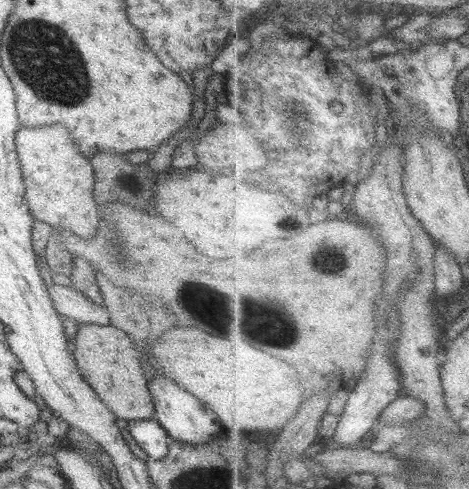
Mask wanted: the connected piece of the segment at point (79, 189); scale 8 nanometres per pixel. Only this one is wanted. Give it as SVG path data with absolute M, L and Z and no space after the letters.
M64 125L21 126L15 134L15 149L26 189L24 198L35 220L51 227L60 226L84 240L92 240L101 221L100 205L93 196L93 166L80 147Z

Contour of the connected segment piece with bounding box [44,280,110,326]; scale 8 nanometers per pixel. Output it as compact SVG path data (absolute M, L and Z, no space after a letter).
M50 280L44 282L52 306L61 316L70 317L79 323L110 325L107 309L92 302L85 294L74 288L58 286Z

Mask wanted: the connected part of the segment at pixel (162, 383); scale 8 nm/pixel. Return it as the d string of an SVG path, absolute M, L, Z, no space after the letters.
M156 376L148 383L149 393L155 402L155 419L173 440L198 446L220 433L222 428L216 413L209 406L202 406L197 398L177 386L170 378Z

